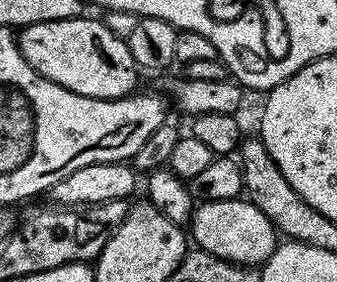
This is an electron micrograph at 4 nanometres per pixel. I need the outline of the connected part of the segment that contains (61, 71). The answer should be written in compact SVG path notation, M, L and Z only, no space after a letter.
M86 16L35 22L21 28L17 34L20 52L30 69L82 97L124 99L137 90L136 82L142 78L127 40L111 33L103 20Z

